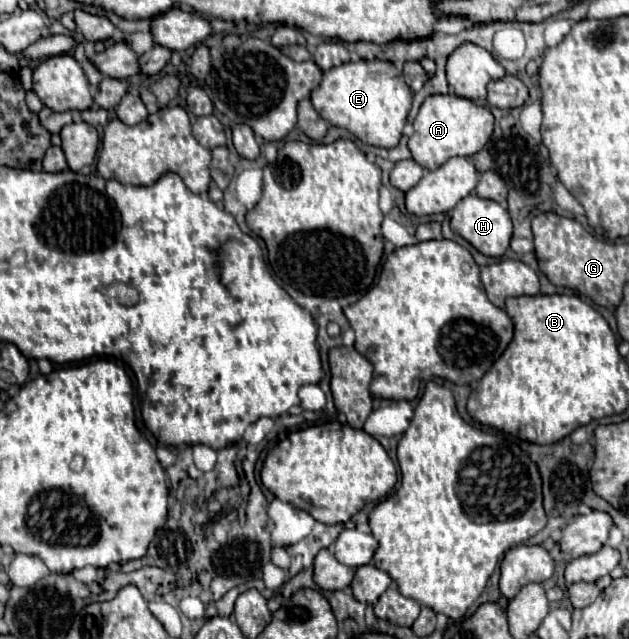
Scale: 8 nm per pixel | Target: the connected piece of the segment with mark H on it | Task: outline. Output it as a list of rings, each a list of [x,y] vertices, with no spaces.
[[[477,194],[465,196],[465,198],[453,208],[453,212],[451,212],[451,228],[453,228],[453,232],[457,232],[461,238],[465,238],[473,248],[477,248],[481,254],[493,256],[493,258],[499,258],[499,256],[505,254],[505,250],[509,248],[511,232],[513,232],[513,224],[511,224],[509,212],[507,212],[505,208],[501,208],[497,202],[479,198]]]

